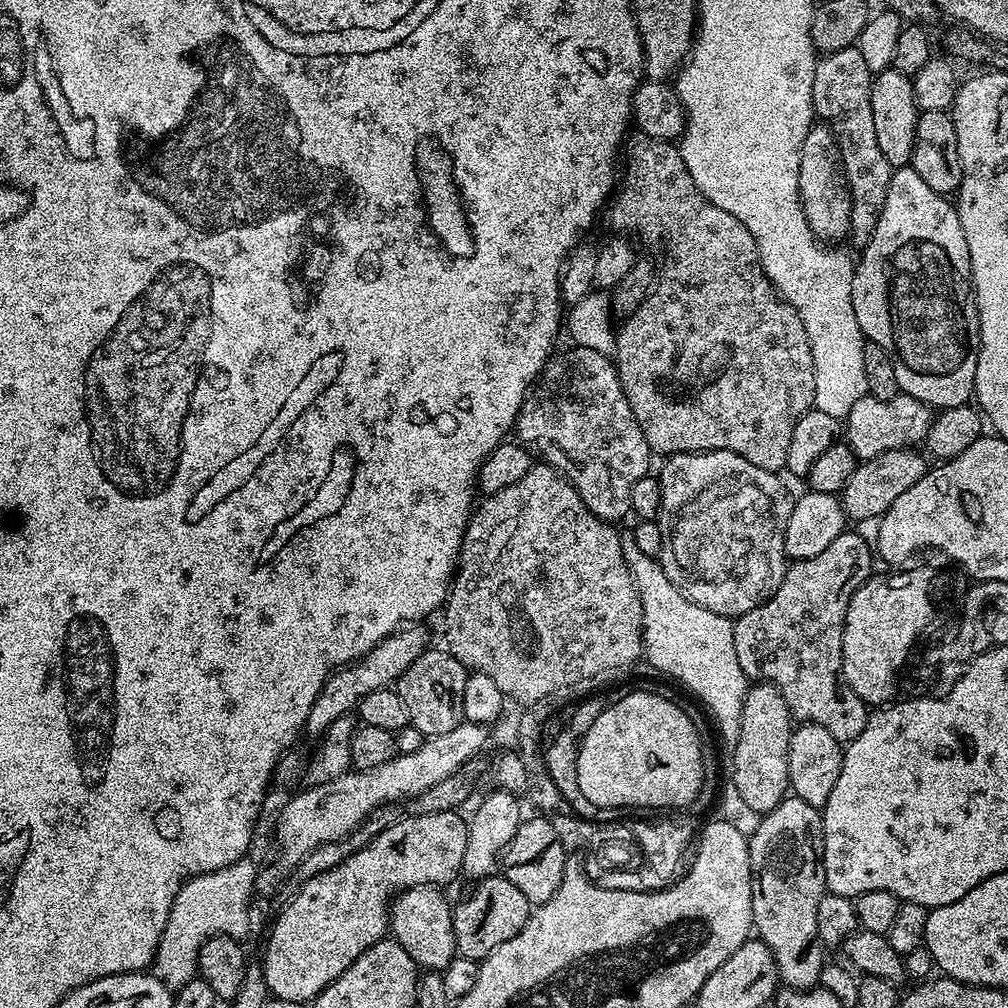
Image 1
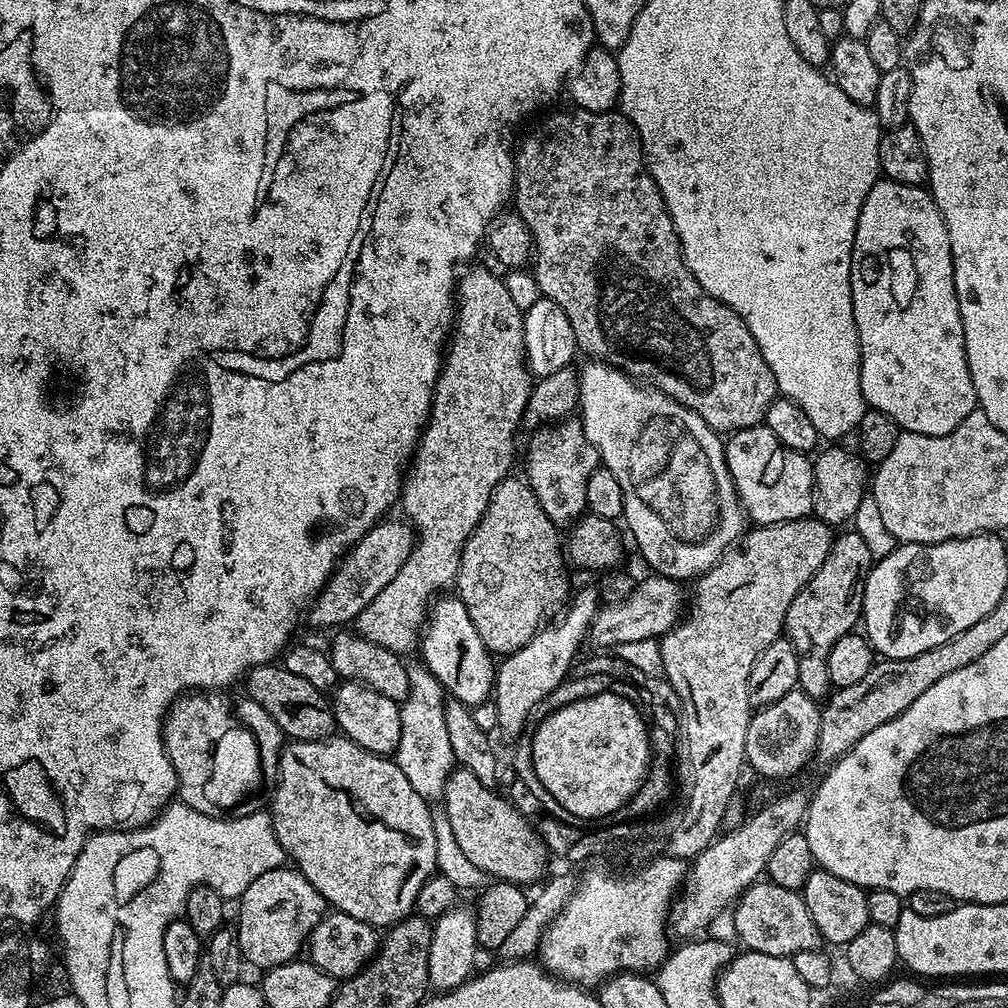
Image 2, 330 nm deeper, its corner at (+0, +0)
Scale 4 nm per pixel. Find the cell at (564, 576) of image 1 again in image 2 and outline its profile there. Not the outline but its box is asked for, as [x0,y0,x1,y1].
[454,478,569,654]

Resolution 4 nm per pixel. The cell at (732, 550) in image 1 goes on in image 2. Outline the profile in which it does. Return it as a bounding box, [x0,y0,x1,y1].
[578,362,746,582]

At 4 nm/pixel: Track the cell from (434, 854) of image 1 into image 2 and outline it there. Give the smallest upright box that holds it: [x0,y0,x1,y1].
[235,866,326,970]

